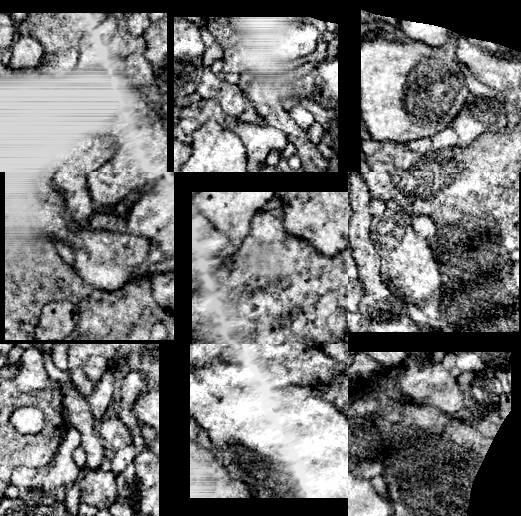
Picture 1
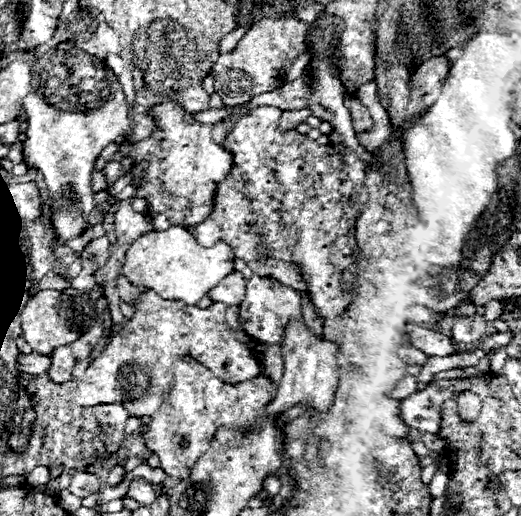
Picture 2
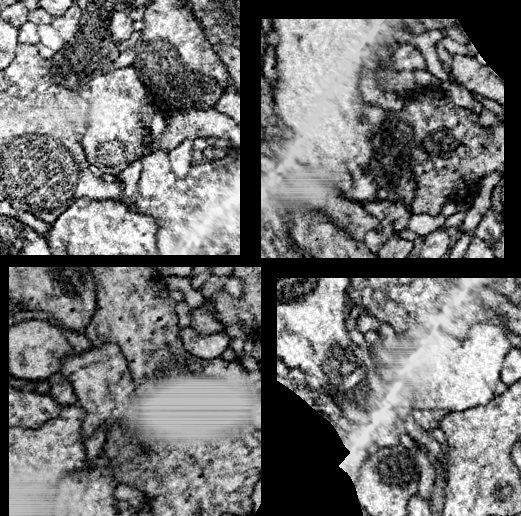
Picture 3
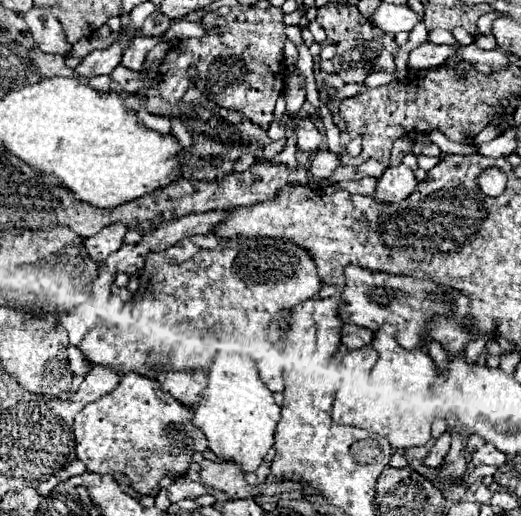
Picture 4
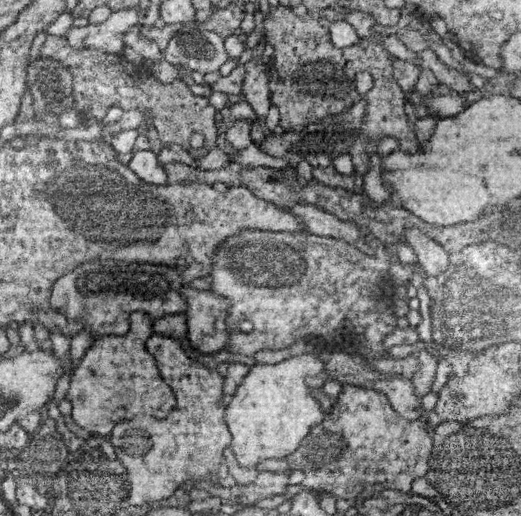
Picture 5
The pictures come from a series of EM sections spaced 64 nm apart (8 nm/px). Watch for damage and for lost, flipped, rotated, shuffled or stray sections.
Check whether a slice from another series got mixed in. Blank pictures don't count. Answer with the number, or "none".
none

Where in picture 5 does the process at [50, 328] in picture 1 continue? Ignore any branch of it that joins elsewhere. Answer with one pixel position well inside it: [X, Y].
[145, 164]

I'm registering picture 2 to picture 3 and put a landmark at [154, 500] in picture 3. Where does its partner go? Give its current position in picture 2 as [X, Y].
[284, 508]

